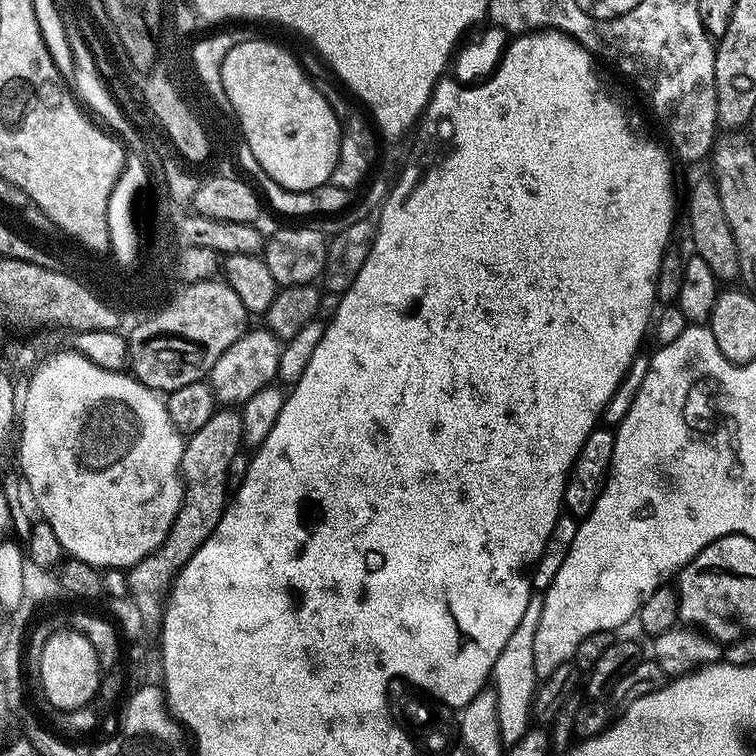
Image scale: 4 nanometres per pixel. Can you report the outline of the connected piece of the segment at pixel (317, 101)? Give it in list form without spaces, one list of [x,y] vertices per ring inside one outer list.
[[[244,40],[231,45],[230,54],[222,62],[222,84],[228,87],[230,102],[236,104],[238,118],[244,120],[244,139],[248,143],[247,155],[253,156],[286,190],[314,190],[329,183],[338,162],[341,117],[336,117],[332,104],[312,85],[304,68],[280,44],[268,40]]]

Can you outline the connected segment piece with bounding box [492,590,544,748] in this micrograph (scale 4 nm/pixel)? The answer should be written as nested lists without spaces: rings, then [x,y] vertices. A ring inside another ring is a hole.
[[[533,591],[522,620],[506,642],[506,647],[499,654],[492,671],[492,691],[498,710],[499,736],[501,745],[506,748],[520,741],[532,724],[534,697],[538,689],[538,677],[534,670],[534,636],[537,634],[543,605],[543,593]]]

